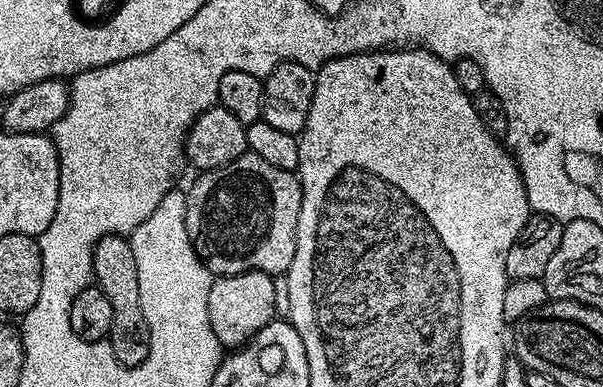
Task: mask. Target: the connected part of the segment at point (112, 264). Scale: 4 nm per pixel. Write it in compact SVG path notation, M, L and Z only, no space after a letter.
M121 235L104 237L94 247L96 285L112 301L112 329L108 342L112 353L125 367L139 367L150 352L150 331L141 308L140 281L136 281L136 257L132 257L129 238Z

